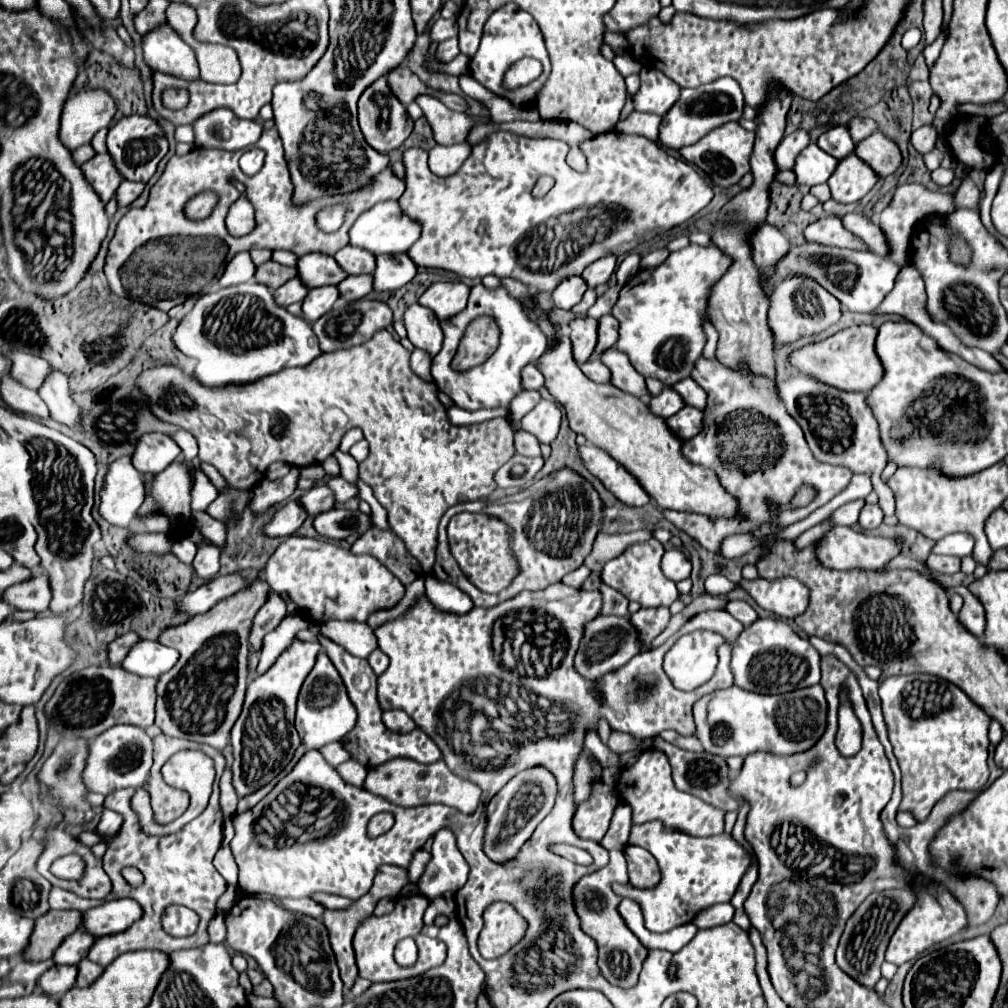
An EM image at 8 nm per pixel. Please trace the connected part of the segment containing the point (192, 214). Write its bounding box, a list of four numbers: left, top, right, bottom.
[184,190,218,220]

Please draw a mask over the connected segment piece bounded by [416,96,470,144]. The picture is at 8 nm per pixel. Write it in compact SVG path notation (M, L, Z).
M418 96L416 102L424 110L436 142L440 142L440 144L460 144L460 142L468 140L470 116L448 110L442 102L438 102L430 96Z

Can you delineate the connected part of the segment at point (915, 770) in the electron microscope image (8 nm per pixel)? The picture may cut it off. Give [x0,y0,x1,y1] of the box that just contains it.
[880,674,988,822]

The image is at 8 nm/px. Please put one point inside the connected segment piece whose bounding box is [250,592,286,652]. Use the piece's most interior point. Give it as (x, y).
(270, 615)

